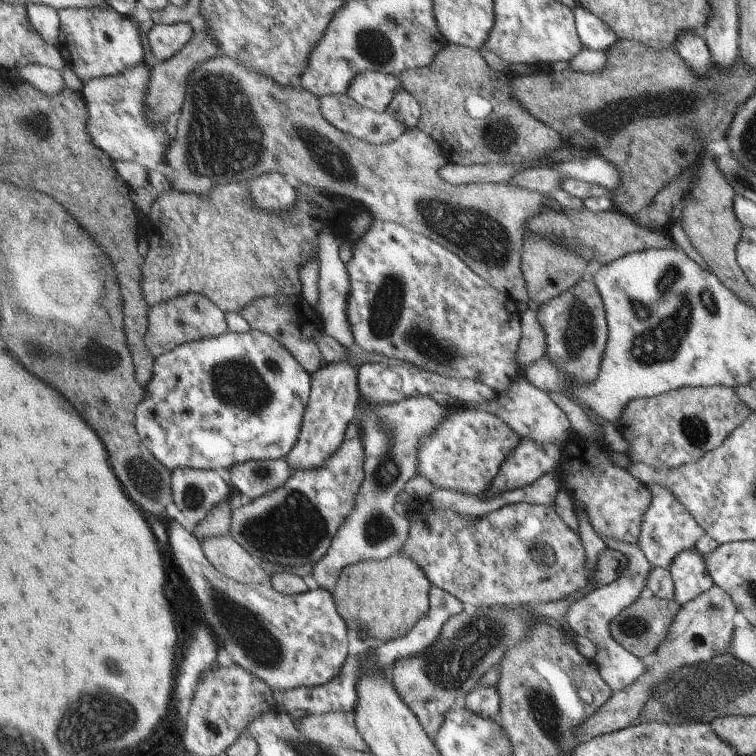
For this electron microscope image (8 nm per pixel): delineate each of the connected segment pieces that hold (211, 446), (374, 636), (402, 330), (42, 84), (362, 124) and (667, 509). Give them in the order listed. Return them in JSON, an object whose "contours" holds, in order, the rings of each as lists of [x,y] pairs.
{"contours":[[[[255,329],[248,333],[231,331],[220,337],[206,338],[203,341],[182,345],[179,349],[158,357],[154,380],[146,390],[147,394],[140,404],[140,410],[137,411],[137,426],[148,449],[152,450],[152,453],[160,458],[160,462],[164,462],[164,465],[173,472],[178,468],[204,468],[205,470],[225,468],[231,470],[234,466],[242,466],[244,462],[287,459],[299,442],[303,422],[306,418],[308,396],[311,396],[310,376],[308,376],[306,368],[295,359],[292,352],[275,335]]],[[[396,554],[385,560],[366,560],[348,566],[342,571],[339,584],[331,591],[331,596],[339,606],[340,615],[347,622],[351,635],[357,637],[353,628],[355,625],[356,628],[367,631],[369,634],[368,642],[376,644],[395,640],[410,633],[428,614],[432,586],[429,576],[415,559],[409,558],[407,555]]],[[[374,219],[370,228],[358,240],[354,240],[353,253],[346,266],[348,278],[350,278],[350,296],[346,300],[346,314],[350,322],[350,330],[354,336],[354,342],[368,352],[382,354],[388,358],[403,360],[408,364],[415,365],[419,369],[436,372],[446,378],[470,378],[484,382],[488,388],[494,392],[506,392],[512,390],[516,384],[516,378],[512,376],[518,372],[518,366],[514,362],[514,354],[518,350],[518,342],[522,338],[522,326],[520,326],[520,312],[516,308],[508,308],[506,296],[498,288],[492,287],[486,279],[483,279],[472,267],[468,266],[464,259],[460,259],[454,251],[448,250],[447,247],[440,246],[434,240],[416,234],[415,231],[407,230],[406,227],[399,226],[394,222],[383,222]]],[[[48,64],[24,66],[20,73],[26,82],[50,96],[60,94],[67,86],[62,71]]],[[[347,92],[318,96],[320,111],[332,126],[372,145],[393,142],[408,131],[406,124],[387,112],[380,113],[355,102]]],[[[660,484],[647,485],[651,491],[652,503],[643,518],[642,533],[637,546],[652,567],[669,569],[682,550],[692,550],[704,535],[708,535],[708,532],[670,487]]]]}

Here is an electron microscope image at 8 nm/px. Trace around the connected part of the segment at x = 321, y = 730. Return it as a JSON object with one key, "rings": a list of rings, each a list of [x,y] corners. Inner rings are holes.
{"rings":[[[355,710],[311,713],[294,721],[294,728],[310,741],[320,742],[321,745],[345,746],[361,753],[371,752],[357,730]]]}

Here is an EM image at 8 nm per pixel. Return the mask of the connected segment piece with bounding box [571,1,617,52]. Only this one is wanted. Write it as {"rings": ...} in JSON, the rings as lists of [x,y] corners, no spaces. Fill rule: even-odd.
{"rings":[[[571,1],[571,5],[583,47],[607,52],[617,41],[614,32],[610,30],[602,19],[581,7],[579,3]]]}

